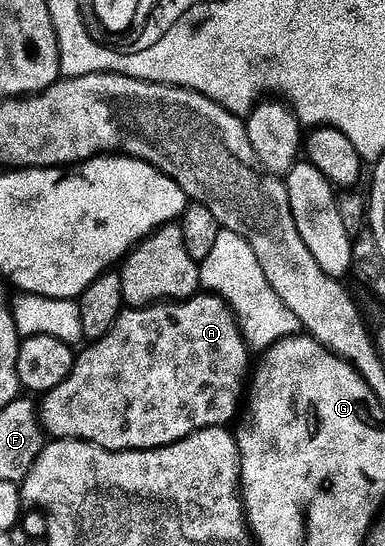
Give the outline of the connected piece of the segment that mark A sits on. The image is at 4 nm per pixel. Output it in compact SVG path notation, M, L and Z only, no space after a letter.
M202 291L197 296L177 303L152 304L140 309L123 308L116 323L112 323L112 331L108 331L108 335L104 335L104 339L87 344L85 347L87 349L83 353L79 352L75 356L74 366L68 379L64 379L64 383L60 383L60 387L45 394L41 398L42 405L40 401L37 406L38 418L42 421L42 432L46 434L47 438L55 441L87 441L96 447L110 449L114 453L129 449L159 449L165 445L182 441L188 435L201 429L229 426L231 424L229 421L233 422L239 416L240 402L244 397L244 386L247 384L248 370L251 368L252 350L242 337L242 329L230 306L211 292Z

